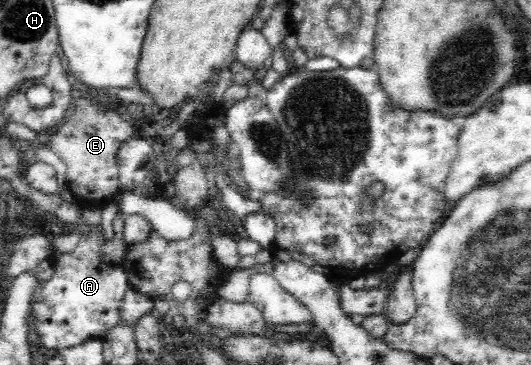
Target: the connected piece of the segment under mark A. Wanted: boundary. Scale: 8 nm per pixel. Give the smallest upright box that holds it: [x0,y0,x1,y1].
[30,208,128,349]

